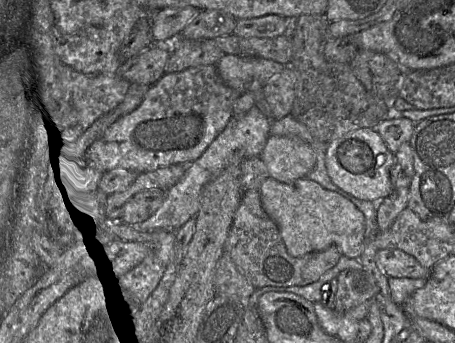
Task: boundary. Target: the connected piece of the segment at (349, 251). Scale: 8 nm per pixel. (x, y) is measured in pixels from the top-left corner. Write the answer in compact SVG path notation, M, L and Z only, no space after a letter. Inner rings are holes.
M268 177L262 182L259 192L262 207L277 224L290 255L300 257L334 246L342 256L360 256L366 240L366 220L349 199L308 178L285 183Z

